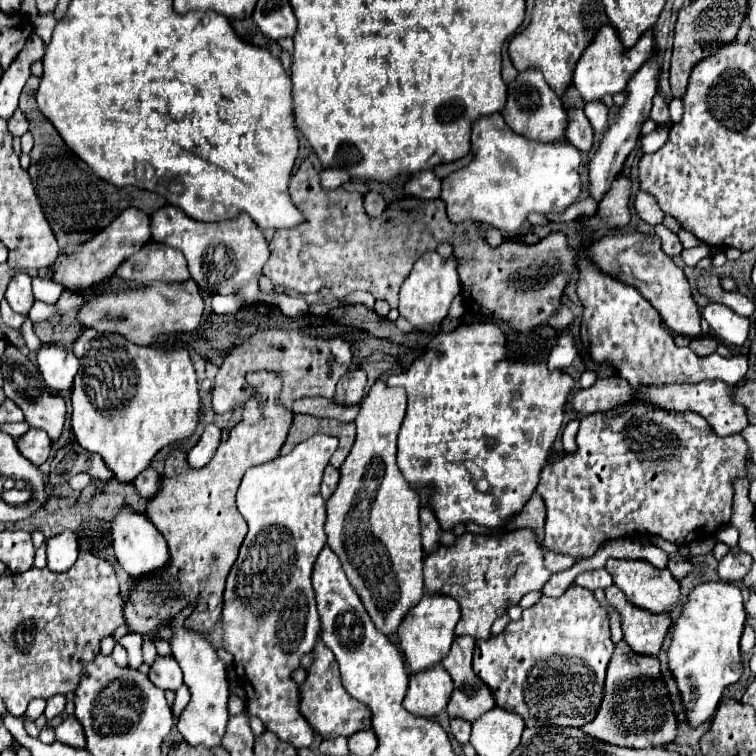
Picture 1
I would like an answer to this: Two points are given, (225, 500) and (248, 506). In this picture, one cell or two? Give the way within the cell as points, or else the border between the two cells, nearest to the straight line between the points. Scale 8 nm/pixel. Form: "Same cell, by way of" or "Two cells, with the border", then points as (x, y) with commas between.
Two cells, with the border (236, 560), (241, 545), (248, 533), (248, 523), (243, 519), (236, 506), (236, 494), (240, 482), (247, 469), (276, 459)

